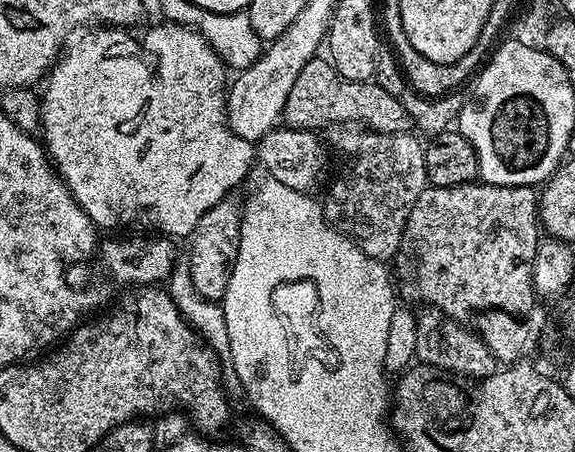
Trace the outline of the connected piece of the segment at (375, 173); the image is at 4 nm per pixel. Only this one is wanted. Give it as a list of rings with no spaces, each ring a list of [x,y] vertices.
[[[339,125],[328,130],[327,145],[345,160],[345,170],[329,185],[329,194],[323,200],[323,216],[333,228],[355,242],[371,259],[382,263],[394,260],[401,246],[407,215],[427,188],[429,176],[425,170],[425,145],[420,136],[407,133],[376,133],[368,127]]]

